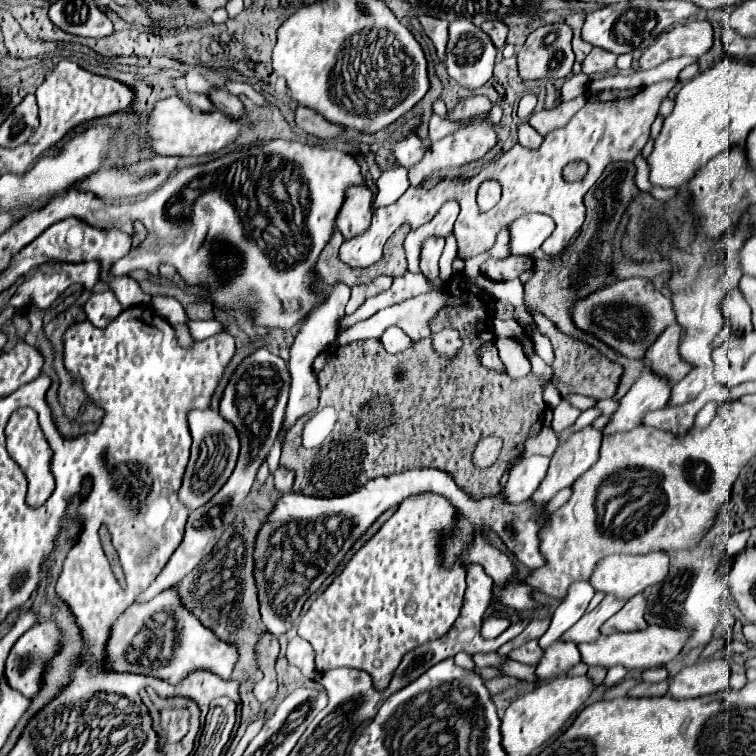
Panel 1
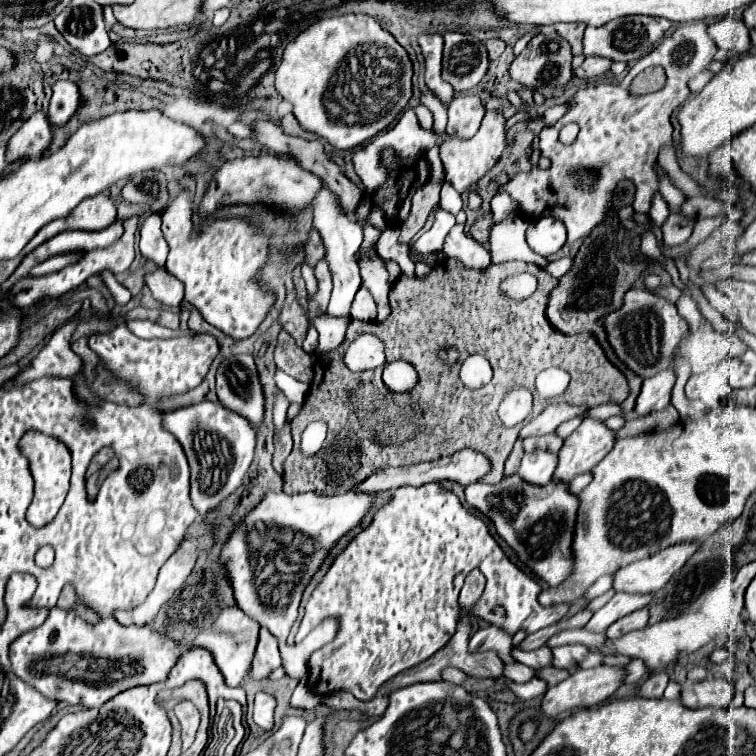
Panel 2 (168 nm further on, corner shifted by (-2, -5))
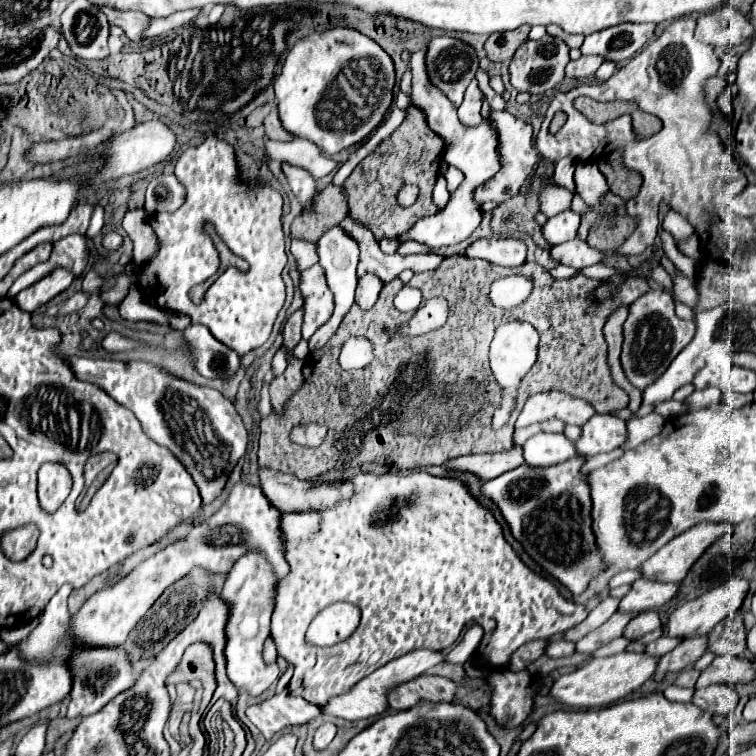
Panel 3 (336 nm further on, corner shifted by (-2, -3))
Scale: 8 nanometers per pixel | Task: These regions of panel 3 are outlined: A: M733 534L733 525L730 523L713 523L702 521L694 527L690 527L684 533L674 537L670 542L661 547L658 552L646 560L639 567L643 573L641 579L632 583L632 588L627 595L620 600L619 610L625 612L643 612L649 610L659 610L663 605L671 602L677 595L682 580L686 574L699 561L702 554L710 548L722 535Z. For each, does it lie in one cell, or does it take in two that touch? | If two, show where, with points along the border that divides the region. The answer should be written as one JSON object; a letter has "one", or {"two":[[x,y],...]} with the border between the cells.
{"A":{"two":[[643,577],[662,579],[666,582],[676,582],[678,584]]}}

